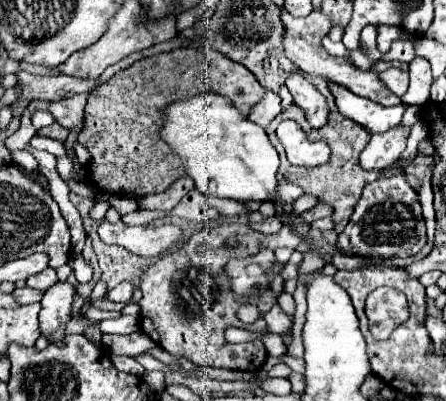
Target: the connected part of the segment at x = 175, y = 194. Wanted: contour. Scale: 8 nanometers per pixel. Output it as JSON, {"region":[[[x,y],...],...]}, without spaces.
{"region":[[[183,177],[179,181],[175,181],[167,191],[159,193],[159,195],[147,195],[145,197],[145,203],[139,205],[141,209],[173,209],[189,191],[193,189],[193,181],[189,177]]]}

